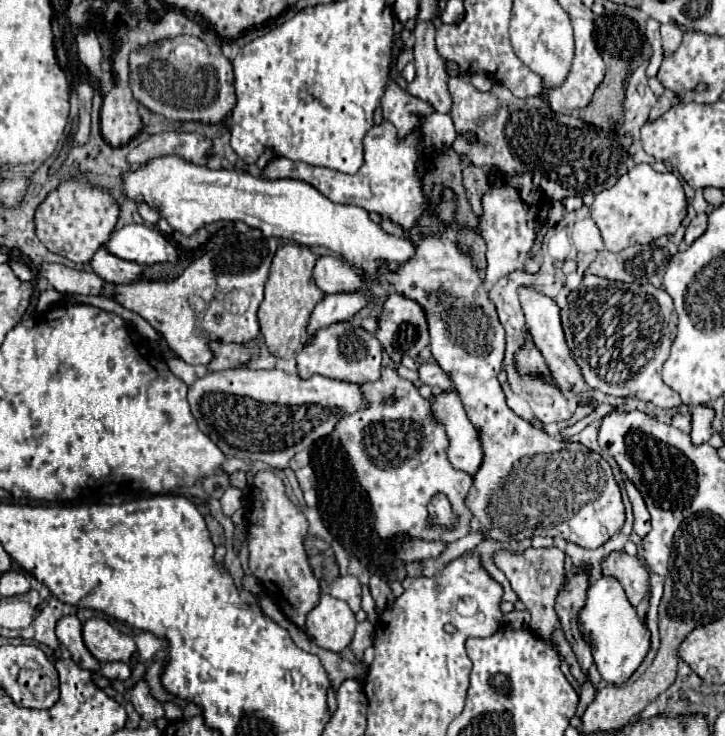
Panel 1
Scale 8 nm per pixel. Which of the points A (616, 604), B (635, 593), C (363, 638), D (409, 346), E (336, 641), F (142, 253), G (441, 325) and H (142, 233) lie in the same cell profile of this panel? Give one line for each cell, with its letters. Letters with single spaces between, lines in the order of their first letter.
A
B
C
D
E
F H
G

